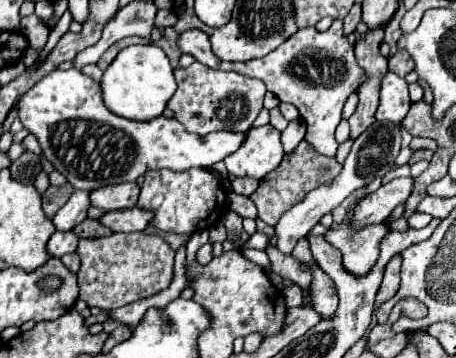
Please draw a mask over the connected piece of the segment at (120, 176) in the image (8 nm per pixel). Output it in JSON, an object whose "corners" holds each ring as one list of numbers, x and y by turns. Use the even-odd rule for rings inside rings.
{"corners":[[54,70,36,82,18,104,18,118,32,132,52,162,76,190,96,190,108,184,134,182,148,170,210,168,236,152,244,134,212,132,208,136,188,134,174,118,158,116,148,122,120,118,104,108,100,84,80,70]]}

